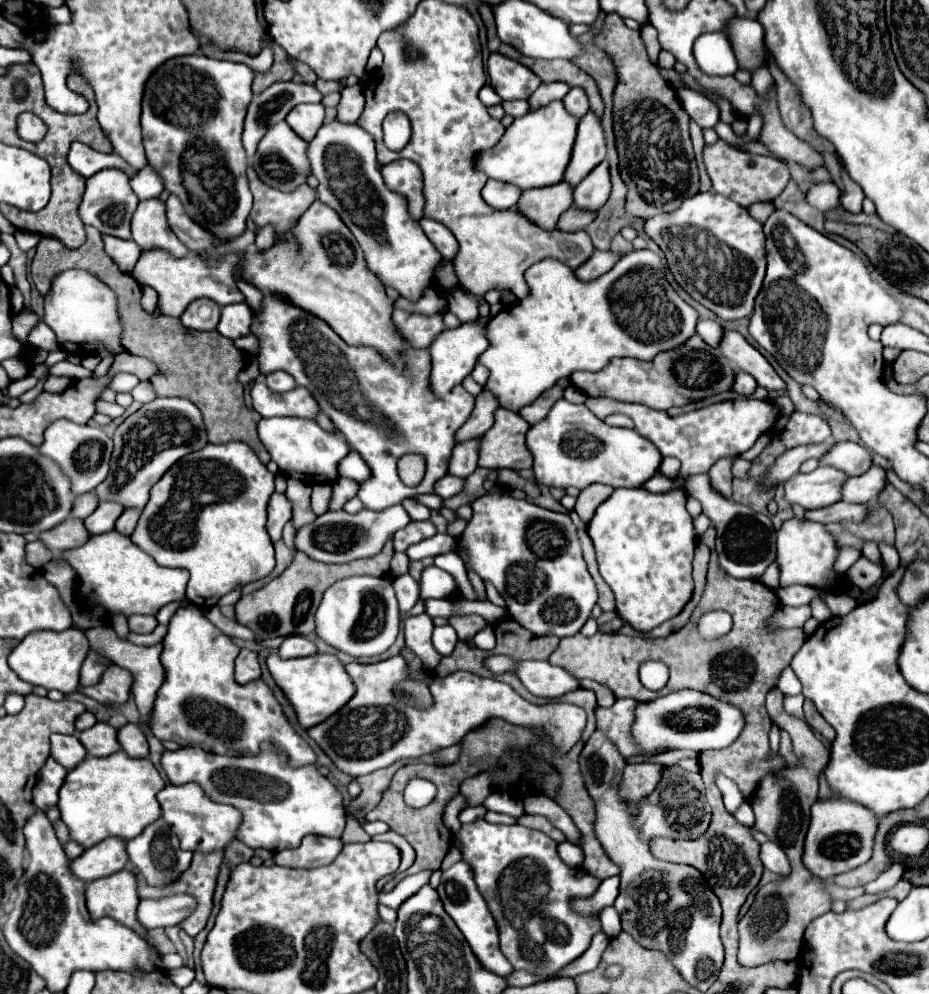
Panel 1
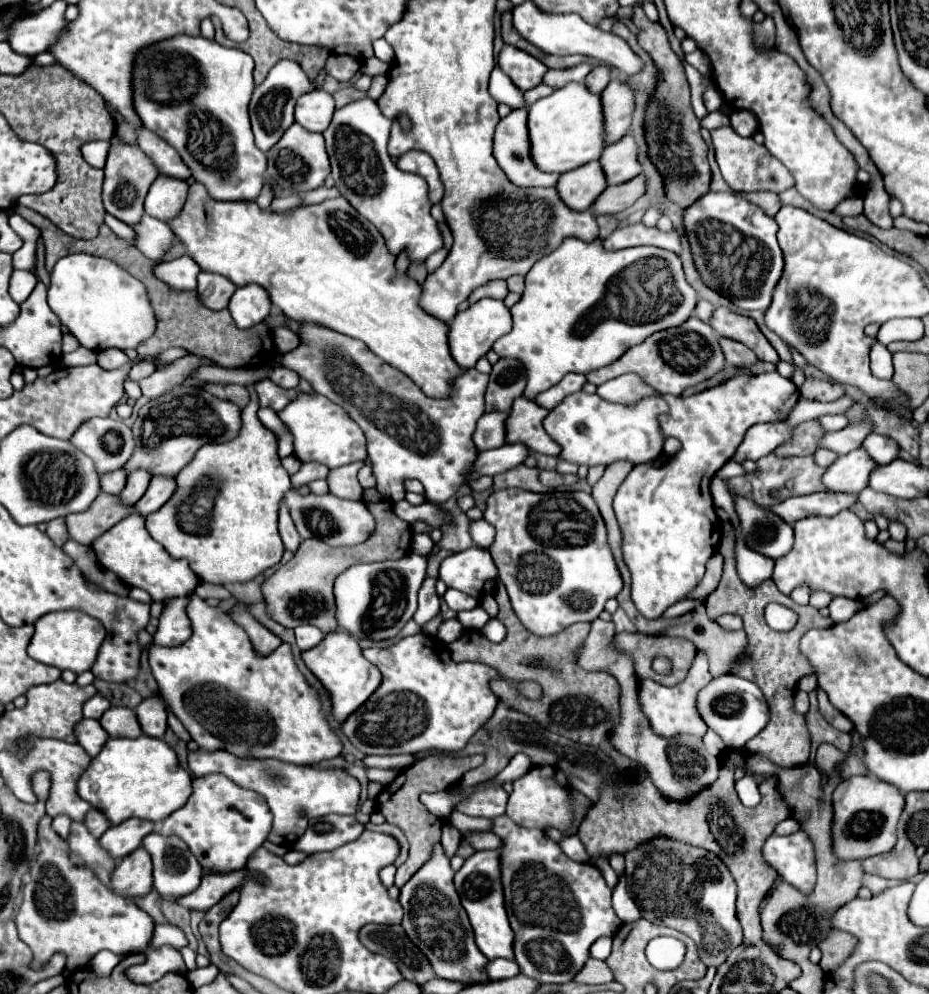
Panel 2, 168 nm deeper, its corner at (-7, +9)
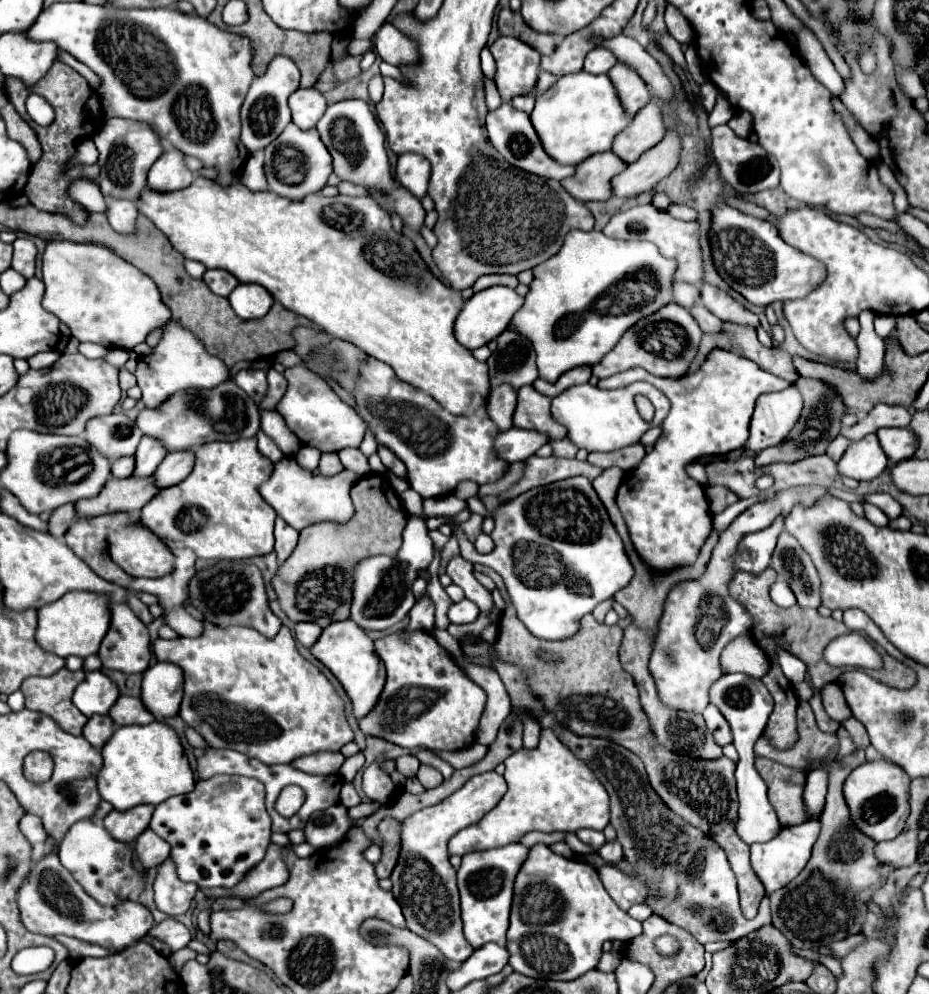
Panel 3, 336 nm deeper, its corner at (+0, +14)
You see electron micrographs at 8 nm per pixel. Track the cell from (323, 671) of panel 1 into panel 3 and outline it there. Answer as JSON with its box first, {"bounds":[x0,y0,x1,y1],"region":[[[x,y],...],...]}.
{"bounds":[310,620,386,718],"region":[[[344,620],[344,622],[334,622],[330,626],[326,626],[318,638],[318,642],[310,648],[312,656],[318,658],[342,684],[342,688],[346,690],[350,702],[352,702],[352,714],[356,718],[366,716],[372,706],[376,704],[384,680],[386,680],[386,669],[380,658],[374,652],[372,640],[366,636],[366,632],[362,628],[358,628],[352,620]]]}

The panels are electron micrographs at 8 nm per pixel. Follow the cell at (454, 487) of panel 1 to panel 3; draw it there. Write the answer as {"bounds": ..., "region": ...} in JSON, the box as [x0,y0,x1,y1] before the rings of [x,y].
{"bounds":[494,428,548,464],"region":[[[510,428],[510,430],[498,434],[498,438],[494,442],[494,450],[504,462],[512,464],[512,462],[526,460],[546,442],[548,442],[546,434],[540,434],[534,430]]]}

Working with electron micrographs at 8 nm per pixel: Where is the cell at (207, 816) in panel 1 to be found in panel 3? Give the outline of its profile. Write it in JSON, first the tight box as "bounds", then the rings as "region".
{"bounds":[150,774,272,888],"region":[[[226,774],[198,780],[192,792],[156,806],[150,830],[170,842],[170,856],[184,882],[196,882],[200,888],[232,888],[264,858],[270,844],[272,832],[264,806],[264,786],[254,778]]]}

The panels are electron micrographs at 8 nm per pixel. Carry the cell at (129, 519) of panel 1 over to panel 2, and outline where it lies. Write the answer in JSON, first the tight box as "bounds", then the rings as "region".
{"bounds":[135,475,177,515],"region":[[[155,475],[149,483],[149,489],[145,491],[145,495],[135,503],[135,511],[139,515],[149,515],[151,511],[157,511],[159,507],[163,507],[163,503],[175,493],[177,483],[175,477],[169,475]]]}

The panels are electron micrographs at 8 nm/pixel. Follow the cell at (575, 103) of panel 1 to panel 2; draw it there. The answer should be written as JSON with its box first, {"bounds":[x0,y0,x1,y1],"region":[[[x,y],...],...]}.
{"bounds":[585,65,611,91],"region":[[[595,65],[593,67],[593,71],[587,75],[587,79],[585,79],[585,85],[591,89],[591,91],[603,91],[603,87],[611,81],[611,69],[609,69],[609,65]]]}

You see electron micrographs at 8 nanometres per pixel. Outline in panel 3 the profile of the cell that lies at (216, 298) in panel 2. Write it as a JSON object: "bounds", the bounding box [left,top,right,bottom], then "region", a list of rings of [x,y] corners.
{"bounds":[202,270,238,296],"region":[[[206,270],[202,280],[218,296],[228,296],[238,286],[238,280],[230,272],[226,272],[226,270]]]}

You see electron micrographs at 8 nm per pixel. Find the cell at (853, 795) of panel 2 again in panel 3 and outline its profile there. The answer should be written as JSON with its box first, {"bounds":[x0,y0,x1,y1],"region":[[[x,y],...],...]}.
{"bounds":[844,760,910,842],"region":[[[876,760],[858,766],[844,782],[844,800],[848,804],[854,826],[862,830],[862,834],[866,834],[868,838],[874,838],[874,842],[896,838],[902,832],[904,822],[910,814],[908,786],[910,778],[892,762]]]}

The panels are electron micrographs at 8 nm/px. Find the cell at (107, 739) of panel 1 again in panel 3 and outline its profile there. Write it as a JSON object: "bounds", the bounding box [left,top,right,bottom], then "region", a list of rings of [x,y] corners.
{"bounds":[108,696,154,726],"region":[[[120,696],[118,702],[110,708],[108,716],[114,720],[116,726],[128,726],[128,724],[150,724],[154,722],[154,716],[148,714],[140,698],[132,696]]]}

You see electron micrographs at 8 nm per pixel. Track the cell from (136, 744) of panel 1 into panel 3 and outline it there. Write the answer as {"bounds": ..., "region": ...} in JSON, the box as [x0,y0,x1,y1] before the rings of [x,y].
{"bounds":[140,664,182,722],"region":[[[154,664],[144,672],[140,698],[158,722],[176,716],[182,700],[182,670],[174,664]]]}

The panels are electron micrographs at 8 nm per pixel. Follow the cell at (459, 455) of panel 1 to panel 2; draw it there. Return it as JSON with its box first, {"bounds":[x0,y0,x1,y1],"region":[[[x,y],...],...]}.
{"bounds":[475,413,509,451],"region":[[[485,413],[475,431],[475,443],[479,451],[493,449],[505,443],[505,421],[509,413]]]}

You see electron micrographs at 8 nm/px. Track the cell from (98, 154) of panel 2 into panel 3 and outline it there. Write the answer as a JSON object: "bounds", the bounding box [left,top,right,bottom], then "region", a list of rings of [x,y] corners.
{"bounds":[74,140,98,164],"region":[[[82,140],[82,142],[78,144],[78,152],[76,152],[74,160],[78,160],[80,164],[96,164],[96,160],[98,160],[98,150],[96,150],[94,142],[92,142],[92,140]]]}

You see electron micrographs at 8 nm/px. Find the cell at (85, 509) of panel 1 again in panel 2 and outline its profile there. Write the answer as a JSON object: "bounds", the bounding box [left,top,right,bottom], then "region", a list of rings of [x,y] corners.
{"bounds":[101,469,127,495],"region":[[[123,469],[111,471],[111,473],[107,473],[107,475],[101,477],[101,489],[105,493],[111,493],[111,495],[121,493],[123,487],[125,487],[125,483],[127,483],[127,473]]]}

